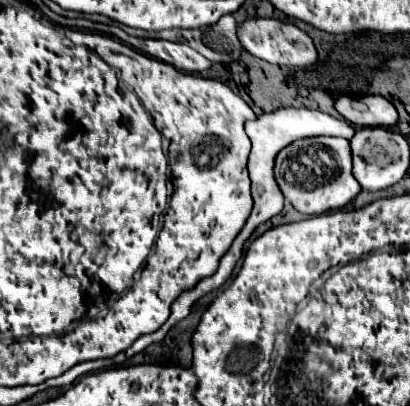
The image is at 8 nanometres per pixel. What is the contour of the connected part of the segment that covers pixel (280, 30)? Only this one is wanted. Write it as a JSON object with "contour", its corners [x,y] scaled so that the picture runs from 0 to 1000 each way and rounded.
{"contour":[[[620,44],[620,49],[600,49],[585,69],[580,69],[580,89],[590,113],[624,143],[639,143],[659,158],[678,158],[678,163],[727,163],[727,167],[746,167],[756,158],[766,158],[776,148],[776,123],[766,99],[732,74],[722,59],[707,54],[688,54],[688,49],[668,49],[668,44]]]}

